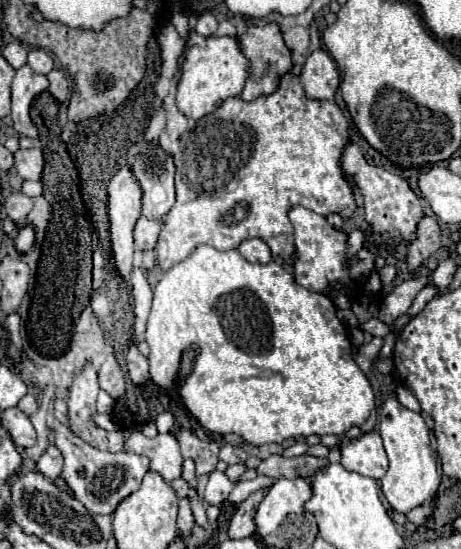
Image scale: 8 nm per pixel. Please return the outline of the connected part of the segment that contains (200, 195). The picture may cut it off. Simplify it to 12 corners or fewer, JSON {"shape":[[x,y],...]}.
{"shape":[[299,77],[181,137],[157,267],[351,217],[347,121]]}

